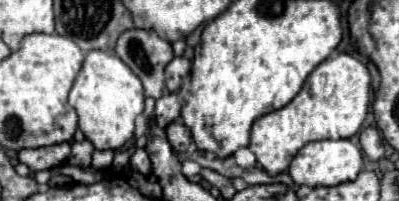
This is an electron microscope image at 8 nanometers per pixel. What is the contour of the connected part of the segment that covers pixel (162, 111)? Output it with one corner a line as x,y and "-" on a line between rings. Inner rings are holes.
164,94
160,100
156,100
156,124
160,128
166,128
170,122
180,118
180,110
182,110
182,96
180,94

